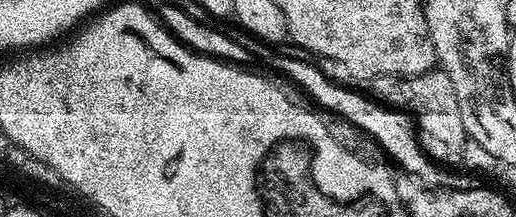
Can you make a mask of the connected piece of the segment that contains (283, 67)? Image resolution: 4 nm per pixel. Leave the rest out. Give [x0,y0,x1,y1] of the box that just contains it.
[275,55,478,190]

